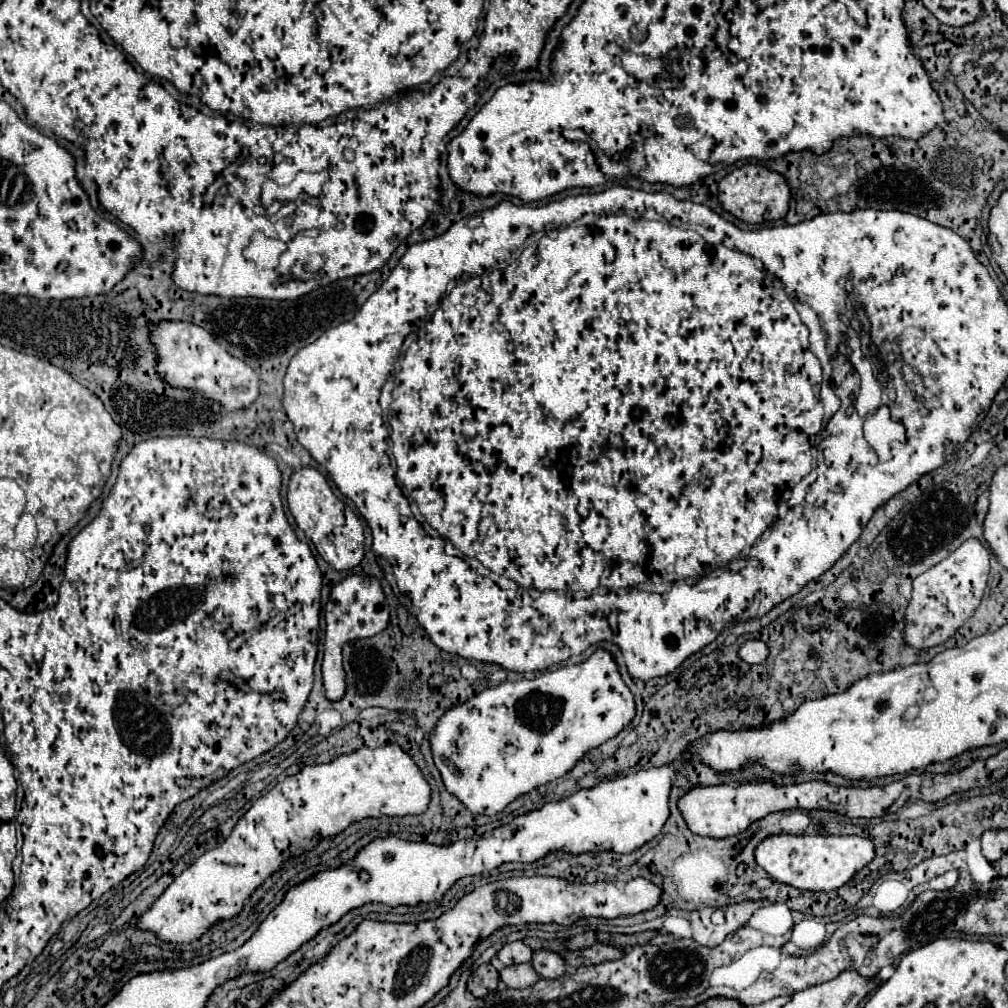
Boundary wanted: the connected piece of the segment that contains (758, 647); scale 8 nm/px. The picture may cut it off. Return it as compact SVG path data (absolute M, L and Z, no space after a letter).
M752 639L752 641L744 641L742 647L740 647L740 657L750 663L750 665L756 665L756 663L764 663L766 657L768 657L768 647L766 643L758 641L758 639Z

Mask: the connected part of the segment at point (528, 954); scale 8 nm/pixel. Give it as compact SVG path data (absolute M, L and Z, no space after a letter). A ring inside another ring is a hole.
M514 941L502 947L502 951L498 953L498 959L504 965L516 965L516 963L530 963L532 955L534 951L524 941Z

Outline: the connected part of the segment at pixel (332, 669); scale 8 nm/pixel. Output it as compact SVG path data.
M328 641L328 649L324 649L322 659L322 677L324 677L324 693L328 701L340 701L344 697L344 667L342 667L342 645L340 641Z

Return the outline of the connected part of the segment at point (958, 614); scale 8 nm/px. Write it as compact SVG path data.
M968 539L944 561L916 577L912 599L904 617L904 641L914 649L926 649L950 639L980 605L990 571L988 563L990 551L978 539Z

